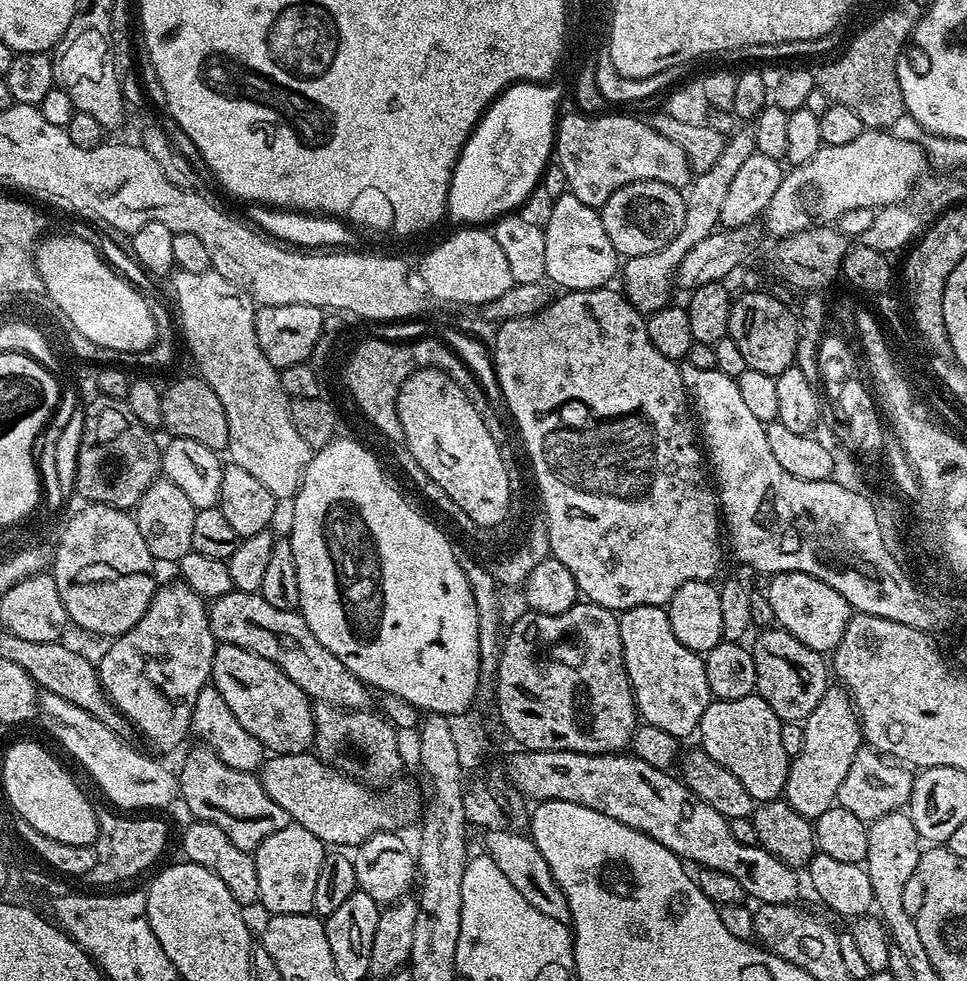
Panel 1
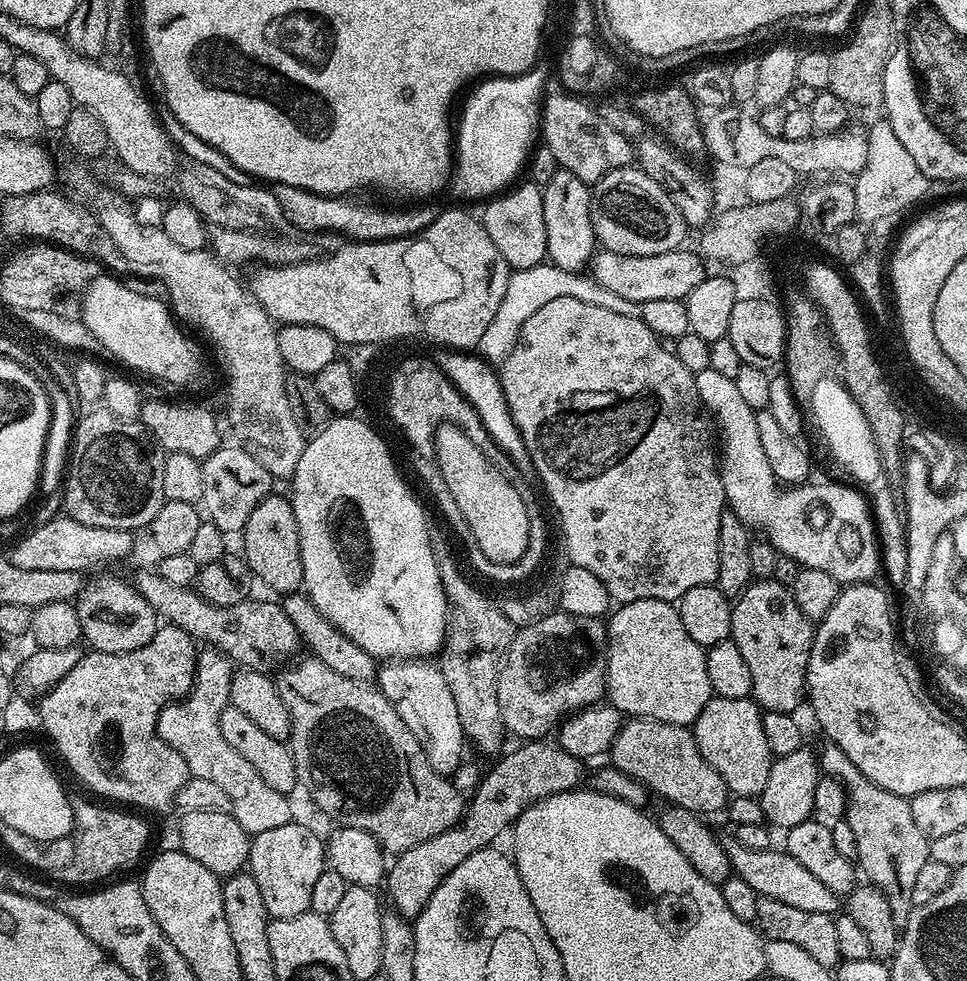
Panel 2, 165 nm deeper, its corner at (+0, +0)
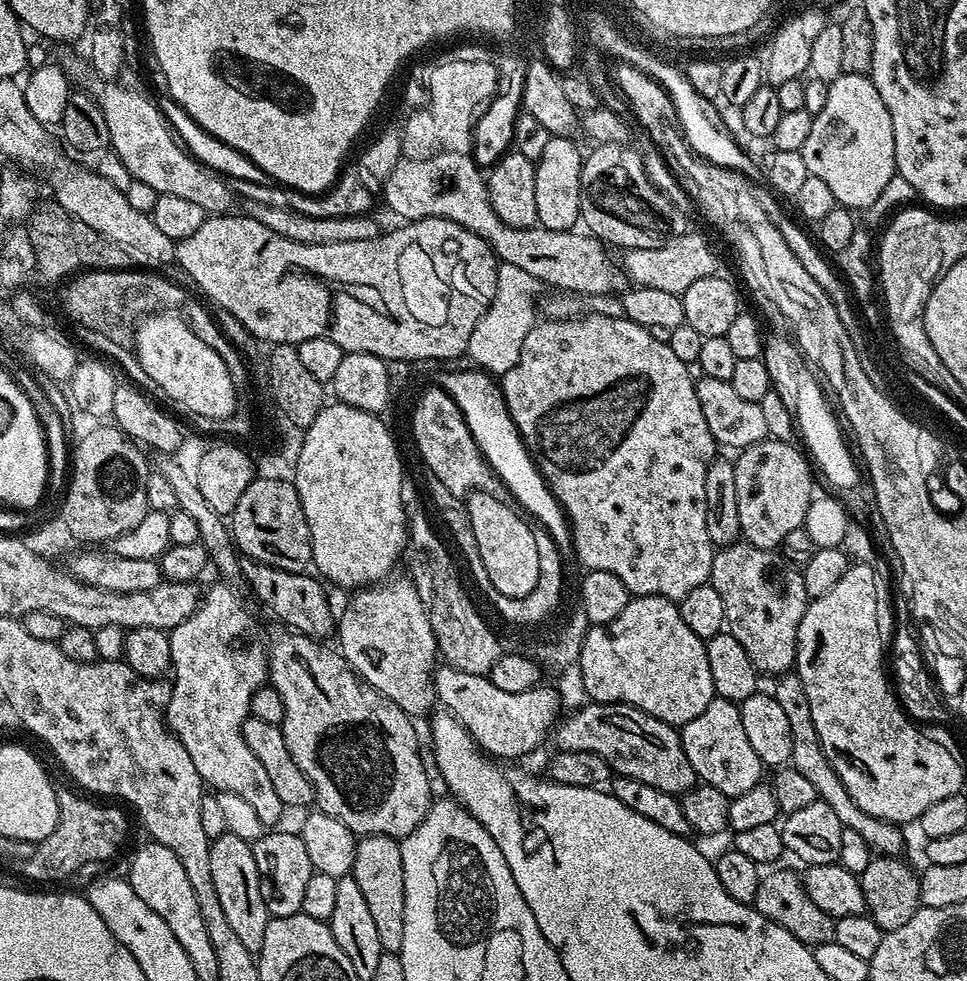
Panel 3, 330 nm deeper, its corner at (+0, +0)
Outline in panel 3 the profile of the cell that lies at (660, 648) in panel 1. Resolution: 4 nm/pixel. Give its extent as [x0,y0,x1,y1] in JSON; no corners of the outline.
[578,596,716,726]

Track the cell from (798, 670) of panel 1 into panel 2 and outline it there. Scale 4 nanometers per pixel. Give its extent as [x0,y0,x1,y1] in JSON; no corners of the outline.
[732,579,814,713]

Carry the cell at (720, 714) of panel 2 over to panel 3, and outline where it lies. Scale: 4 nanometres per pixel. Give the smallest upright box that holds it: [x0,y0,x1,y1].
[679,698,766,798]

